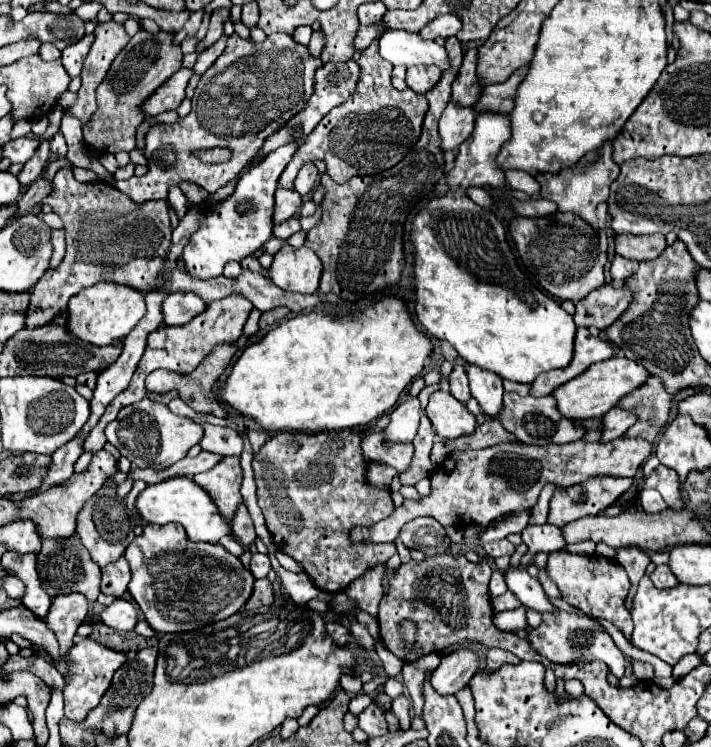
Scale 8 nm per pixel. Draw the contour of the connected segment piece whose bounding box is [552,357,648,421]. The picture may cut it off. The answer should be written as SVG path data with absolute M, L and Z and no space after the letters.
M610 357L606 361L598 361L598 365L592 365L586 369L586 373L580 373L574 381L568 381L566 385L560 385L554 389L552 397L556 399L556 409L562 411L562 417L572 421L584 421L602 417L608 413L624 395L628 395L632 389L642 385L648 377L648 371L626 357Z

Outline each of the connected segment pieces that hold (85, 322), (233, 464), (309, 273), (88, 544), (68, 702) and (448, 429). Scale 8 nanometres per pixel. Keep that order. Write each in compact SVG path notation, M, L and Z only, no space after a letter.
M96 283L88 289L82 289L78 295L70 297L66 327L80 341L104 347L112 345L118 339L124 339L126 333L130 333L130 329L134 329L134 325L138 325L138 321L144 315L146 315L146 303L140 291L114 283Z
M224 457L210 471L192 477L194 483L198 483L212 497L212 501L216 503L218 511L222 513L228 525L232 525L234 513L242 503L242 495L240 495L242 475L244 471L240 467L240 457Z
M284 245L274 255L274 261L268 269L270 281L274 285L296 293L314 293L318 289L320 273L322 263L306 245L302 247Z
M102 487L78 515L78 537L82 539L82 545L88 549L92 561L98 563L100 569L118 561L118 557L124 555L128 543L132 543L132 539L136 537L134 527L136 519L132 511L126 507L126 501L120 499L110 487Z
M92 639L78 641L70 649L68 655L70 655L70 659L74 663L70 667L72 677L70 677L70 681L66 681L66 687L64 687L64 711L66 711L68 719L82 721L88 715L88 711L98 705L100 697L104 695L104 691L108 689L108 685L112 681L112 675L126 661L126 655L118 653L118 651L112 651L112 649L104 647L104 645L98 645Z
M450 391L432 393L426 415L442 439L458 439L476 429L476 417Z

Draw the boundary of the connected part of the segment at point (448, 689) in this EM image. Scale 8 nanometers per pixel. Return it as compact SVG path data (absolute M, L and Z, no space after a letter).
M456 649L456 651L442 657L442 663L432 673L432 685L440 695L456 695L464 685L468 685L472 675L478 671L478 665L480 665L478 651L474 651L474 649Z

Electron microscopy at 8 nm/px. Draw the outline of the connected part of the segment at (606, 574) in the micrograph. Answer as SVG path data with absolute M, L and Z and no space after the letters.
M554 551L548 555L546 573L556 583L556 587L562 593L562 599L566 603L582 609L588 615L612 621L630 639L634 625L630 621L630 613L624 607L624 599L628 595L630 581L622 567L618 567L614 561L610 561L606 557L598 557L598 555L578 557L578 555L568 555L564 551Z

